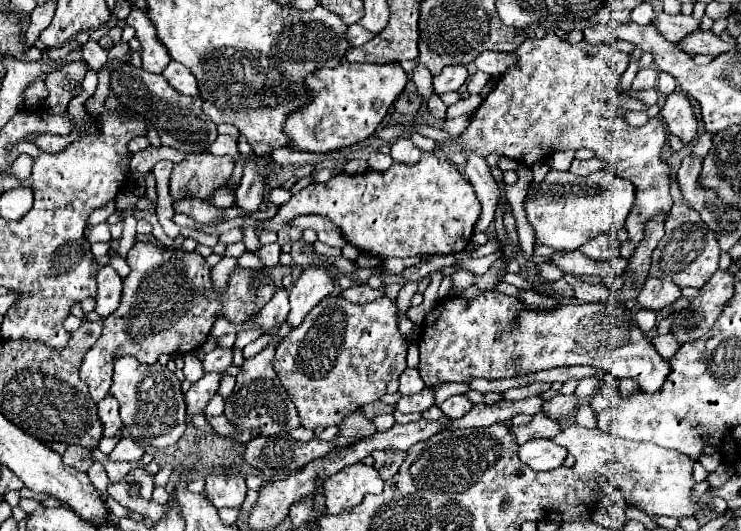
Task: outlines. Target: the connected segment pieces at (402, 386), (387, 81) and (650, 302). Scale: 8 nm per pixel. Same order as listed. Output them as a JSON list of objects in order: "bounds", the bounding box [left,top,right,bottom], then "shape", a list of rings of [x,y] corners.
[{"bounds":[398,369,424,395],"shape":[[[404,369],[404,373],[398,379],[398,393],[400,395],[412,395],[424,389],[424,381],[418,373],[418,369]]]},{"bounds":[284,63,406,153],"shape":[[[340,63],[334,69],[320,69],[308,75],[306,85],[312,91],[308,107],[288,115],[284,125],[292,147],[298,151],[332,153],[342,147],[352,147],[368,139],[386,117],[390,105],[406,87],[406,73],[398,63]]]},{"bounds":[638,277,682,311],"shape":[[[648,277],[640,295],[638,295],[638,303],[646,309],[660,311],[660,309],[672,305],[680,297],[682,297],[682,289],[678,285],[664,281],[664,279]]]}]

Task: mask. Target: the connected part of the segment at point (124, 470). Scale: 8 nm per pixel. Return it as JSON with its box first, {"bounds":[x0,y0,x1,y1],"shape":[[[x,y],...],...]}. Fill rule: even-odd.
{"bounds":[91,449,147,483],"shape":[[[94,449],[91,451],[91,453],[94,459],[100,462],[105,468],[111,483],[120,482],[132,470],[137,468],[146,470],[147,468],[147,465],[140,461],[111,461],[109,460],[108,456],[102,453],[99,449]]]}

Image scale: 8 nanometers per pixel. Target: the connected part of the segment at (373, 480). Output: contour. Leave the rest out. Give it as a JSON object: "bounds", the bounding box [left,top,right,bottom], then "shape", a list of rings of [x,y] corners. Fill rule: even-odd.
{"bounds":[326,463,384,515],"shape":[[[354,463],[326,481],[326,509],[340,515],[362,503],[366,493],[382,493],[384,481],[378,471],[364,463]]]}

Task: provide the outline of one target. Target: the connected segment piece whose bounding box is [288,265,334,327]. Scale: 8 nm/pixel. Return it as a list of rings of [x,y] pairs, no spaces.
[[[306,265],[302,275],[290,289],[290,315],[288,323],[298,327],[308,311],[334,291],[334,281],[324,265]]]

